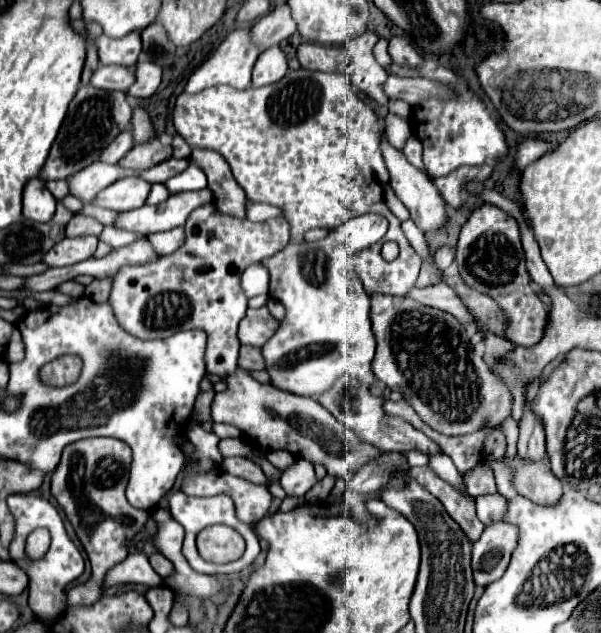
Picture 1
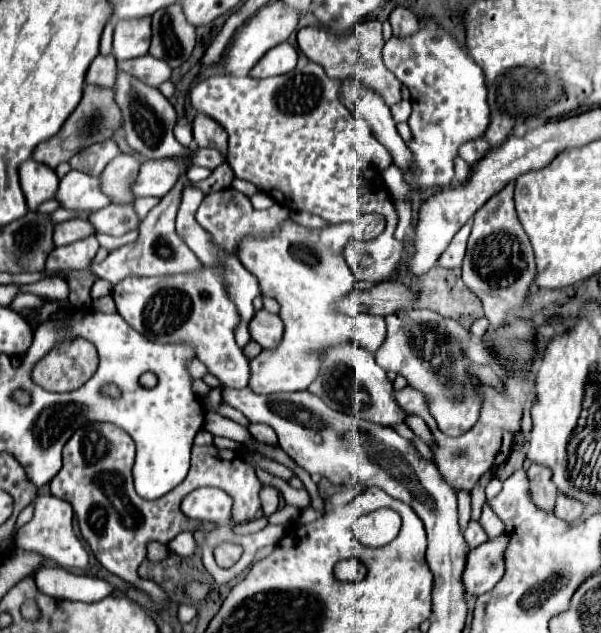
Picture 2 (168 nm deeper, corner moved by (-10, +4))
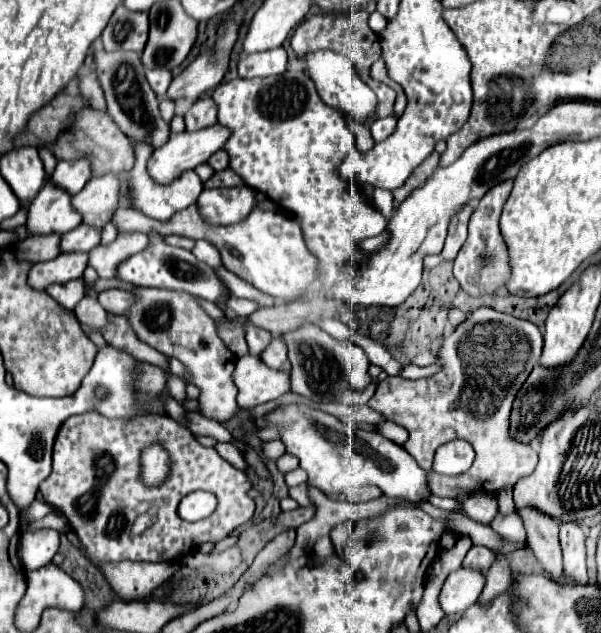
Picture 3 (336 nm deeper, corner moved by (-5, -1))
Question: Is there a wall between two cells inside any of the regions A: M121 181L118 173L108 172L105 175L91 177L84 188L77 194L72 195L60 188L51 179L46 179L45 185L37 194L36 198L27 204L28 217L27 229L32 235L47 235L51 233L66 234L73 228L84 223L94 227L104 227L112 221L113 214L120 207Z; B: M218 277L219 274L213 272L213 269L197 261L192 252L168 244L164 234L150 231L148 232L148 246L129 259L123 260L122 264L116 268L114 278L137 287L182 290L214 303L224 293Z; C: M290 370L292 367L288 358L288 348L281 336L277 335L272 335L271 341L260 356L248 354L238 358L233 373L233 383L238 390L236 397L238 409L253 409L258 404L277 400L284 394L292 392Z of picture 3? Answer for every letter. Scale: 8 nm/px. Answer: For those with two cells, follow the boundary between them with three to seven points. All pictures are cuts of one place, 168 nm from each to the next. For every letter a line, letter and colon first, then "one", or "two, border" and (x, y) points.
A: two, border (72, 195), (71, 203), (81, 214), (82, 222)
B: one
C: two, border (259, 357), (271, 367), (289, 371)

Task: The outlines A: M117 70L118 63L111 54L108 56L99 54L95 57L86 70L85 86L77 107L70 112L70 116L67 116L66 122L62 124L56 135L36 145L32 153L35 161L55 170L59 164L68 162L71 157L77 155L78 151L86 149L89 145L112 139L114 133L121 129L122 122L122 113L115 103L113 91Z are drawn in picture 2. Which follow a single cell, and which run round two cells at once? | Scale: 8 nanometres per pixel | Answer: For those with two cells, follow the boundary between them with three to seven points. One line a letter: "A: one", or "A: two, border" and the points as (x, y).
A: two, border (85, 85), (93, 84), (112, 89)

